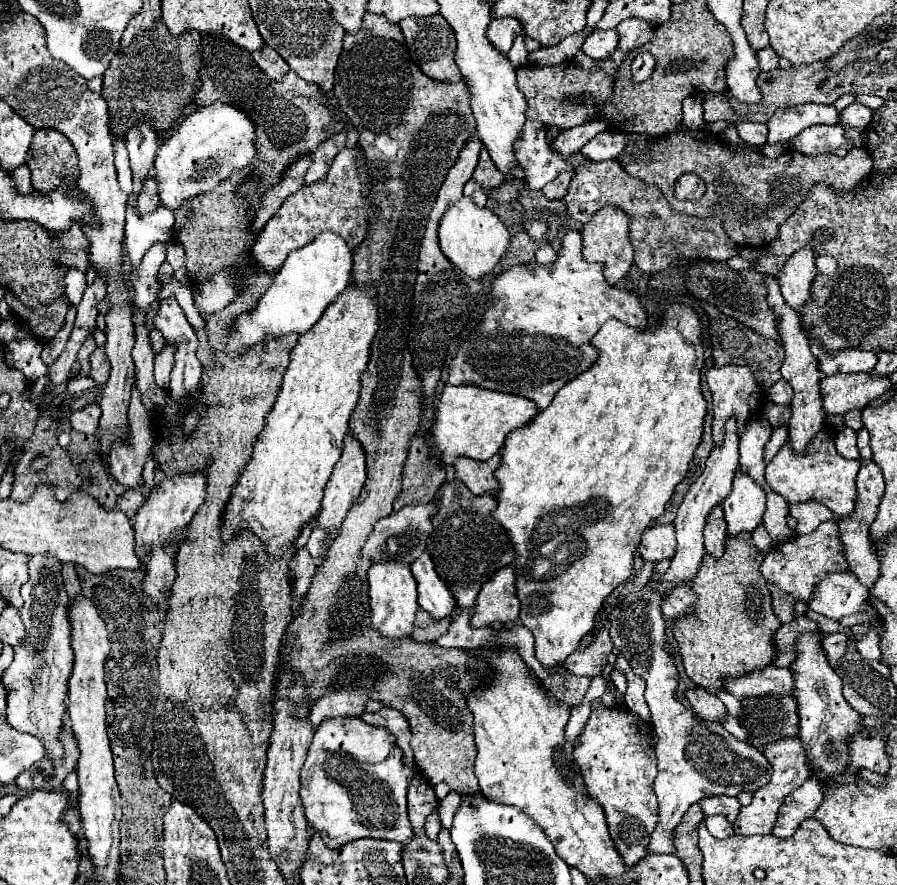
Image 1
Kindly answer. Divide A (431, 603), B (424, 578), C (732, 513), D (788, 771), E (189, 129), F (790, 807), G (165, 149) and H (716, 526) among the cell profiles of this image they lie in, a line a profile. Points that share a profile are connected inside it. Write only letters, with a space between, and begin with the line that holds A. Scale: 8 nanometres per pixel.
A B
C
D
E G
F
H

